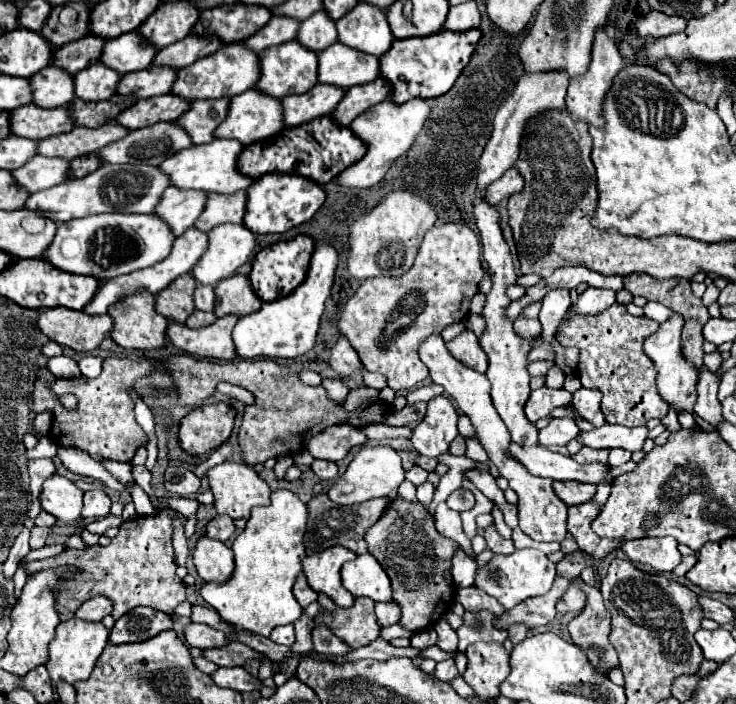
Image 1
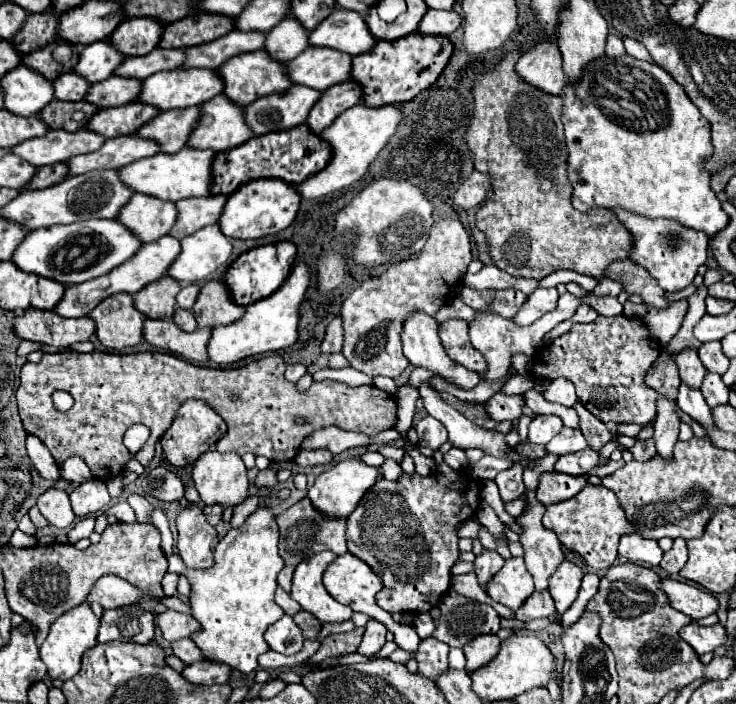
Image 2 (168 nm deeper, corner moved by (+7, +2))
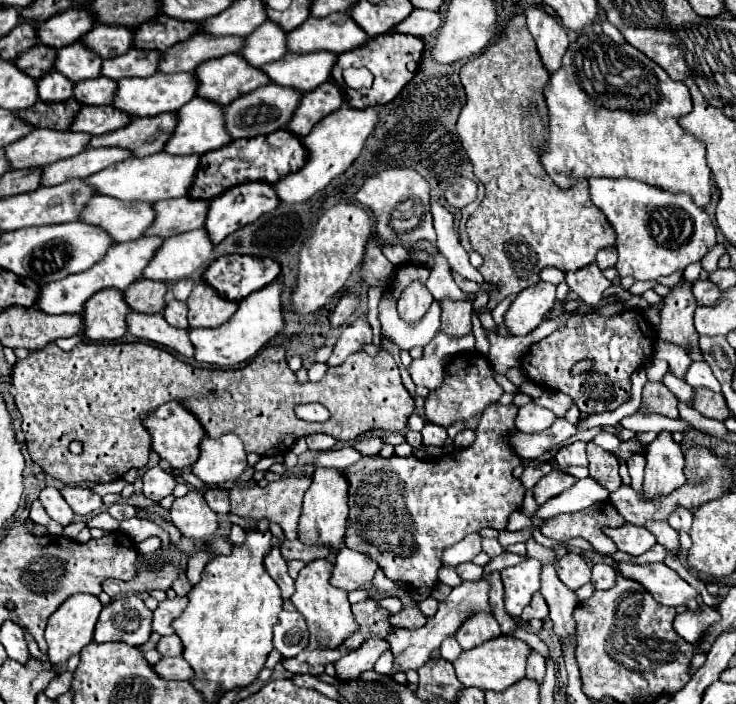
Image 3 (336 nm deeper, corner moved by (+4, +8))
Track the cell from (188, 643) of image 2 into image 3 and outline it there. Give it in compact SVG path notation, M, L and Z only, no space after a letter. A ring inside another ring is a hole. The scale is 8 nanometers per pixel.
M171 634L167 638L161 638L155 648L161 656L181 656L183 654L183 644L175 634Z

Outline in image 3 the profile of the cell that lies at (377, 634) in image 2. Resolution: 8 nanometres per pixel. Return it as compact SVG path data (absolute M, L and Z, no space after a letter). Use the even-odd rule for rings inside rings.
M373 636L371 640L367 640L367 644L363 644L363 648L355 650L355 652L349 652L347 656L343 656L337 664L335 664L335 670L337 670L337 678L339 680L359 680L361 674L365 670L371 670L373 664L377 662L377 658L389 650L389 644L385 640L379 640L377 636Z

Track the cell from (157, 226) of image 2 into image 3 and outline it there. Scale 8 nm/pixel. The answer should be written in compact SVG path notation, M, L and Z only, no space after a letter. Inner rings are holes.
M93 196L79 220L103 228L113 242L129 242L143 236L147 224L155 220L155 212L151 212L151 204L123 204L121 200L109 200L109 196Z

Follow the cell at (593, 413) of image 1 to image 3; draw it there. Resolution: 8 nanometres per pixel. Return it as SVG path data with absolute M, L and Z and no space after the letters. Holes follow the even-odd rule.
M589 442L587 458L589 458L589 478L593 478L601 486L605 486L609 492L615 492L615 488L621 486L619 462L615 460L615 456L611 456L611 452Z

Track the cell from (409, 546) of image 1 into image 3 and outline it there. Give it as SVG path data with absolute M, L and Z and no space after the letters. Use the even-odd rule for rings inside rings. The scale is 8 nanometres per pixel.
M491 404L479 426L475 428L475 442L467 448L443 454L439 458L417 460L415 456L363 456L359 462L343 470L349 482L349 518L345 544L351 550L359 550L373 558L391 580L401 580L411 588L435 586L437 572L441 568L441 554L447 546L461 542L467 534L479 532L481 528L505 530L511 512L519 510L527 488L511 472L521 464L521 458L507 448L505 430L513 428L517 406Z

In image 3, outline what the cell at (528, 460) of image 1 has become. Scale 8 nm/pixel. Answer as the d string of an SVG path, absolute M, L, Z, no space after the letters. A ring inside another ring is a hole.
M439 332L425 348L423 356L419 360L413 360L409 366L409 374L413 382L419 386L425 386L429 390L439 388L443 382L443 360L453 356L453 352L467 352L475 348L475 338L473 334L461 336L461 338L451 338L443 332Z

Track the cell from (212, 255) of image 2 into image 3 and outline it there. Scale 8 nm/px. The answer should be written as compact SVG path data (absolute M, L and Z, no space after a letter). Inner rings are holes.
M203 228L185 234L175 234L163 240L155 256L143 270L141 278L157 282L175 282L189 278L195 270L211 264L215 260L215 246L207 240Z

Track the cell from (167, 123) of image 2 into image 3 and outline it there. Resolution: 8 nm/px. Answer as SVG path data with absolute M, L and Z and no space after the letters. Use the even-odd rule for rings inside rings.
M161 114L155 118L133 118L131 124L93 136L87 148L125 148L135 158L143 158L149 154L157 154L163 150L165 140L169 140L175 130L175 114Z

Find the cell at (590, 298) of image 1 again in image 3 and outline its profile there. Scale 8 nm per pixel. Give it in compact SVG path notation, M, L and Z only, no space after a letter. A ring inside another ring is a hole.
M589 178L591 202L605 214L611 228L617 234L615 248L619 250L619 276L633 276L635 280L657 280L659 276L669 276L679 268L699 262L709 248L715 246L715 228L709 214L699 208L689 194L673 194L669 190L649 186L635 178Z

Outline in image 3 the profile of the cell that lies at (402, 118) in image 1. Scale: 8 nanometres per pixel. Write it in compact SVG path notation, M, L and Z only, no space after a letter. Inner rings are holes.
M343 104L339 110L331 112L323 120L319 120L305 138L299 138L299 142L309 152L307 164L303 164L303 168L299 172L293 172L293 174L285 176L283 180L279 180L277 184L273 184L277 198L281 202L305 202L315 192L323 190L335 176L343 174L353 164L355 156L359 156L367 136L373 132L377 122L379 122L377 112L373 108L355 110L355 108L349 108L347 104Z

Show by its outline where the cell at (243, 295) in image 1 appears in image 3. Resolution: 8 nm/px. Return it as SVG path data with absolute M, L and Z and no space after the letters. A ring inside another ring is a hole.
M199 282L191 296L187 298L187 306L189 306L189 326L191 328L215 328L225 324L237 310L235 302L223 300L217 292L211 292L211 288L203 282Z

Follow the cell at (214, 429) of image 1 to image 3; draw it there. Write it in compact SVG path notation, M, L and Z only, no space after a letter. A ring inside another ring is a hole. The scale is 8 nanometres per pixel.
M167 402L155 408L153 412L143 414L141 420L151 436L151 448L159 454L161 460L169 462L169 466L173 466L175 470L183 470L195 464L199 456L199 440L203 438L205 432L199 420L191 412L187 412L179 402Z

